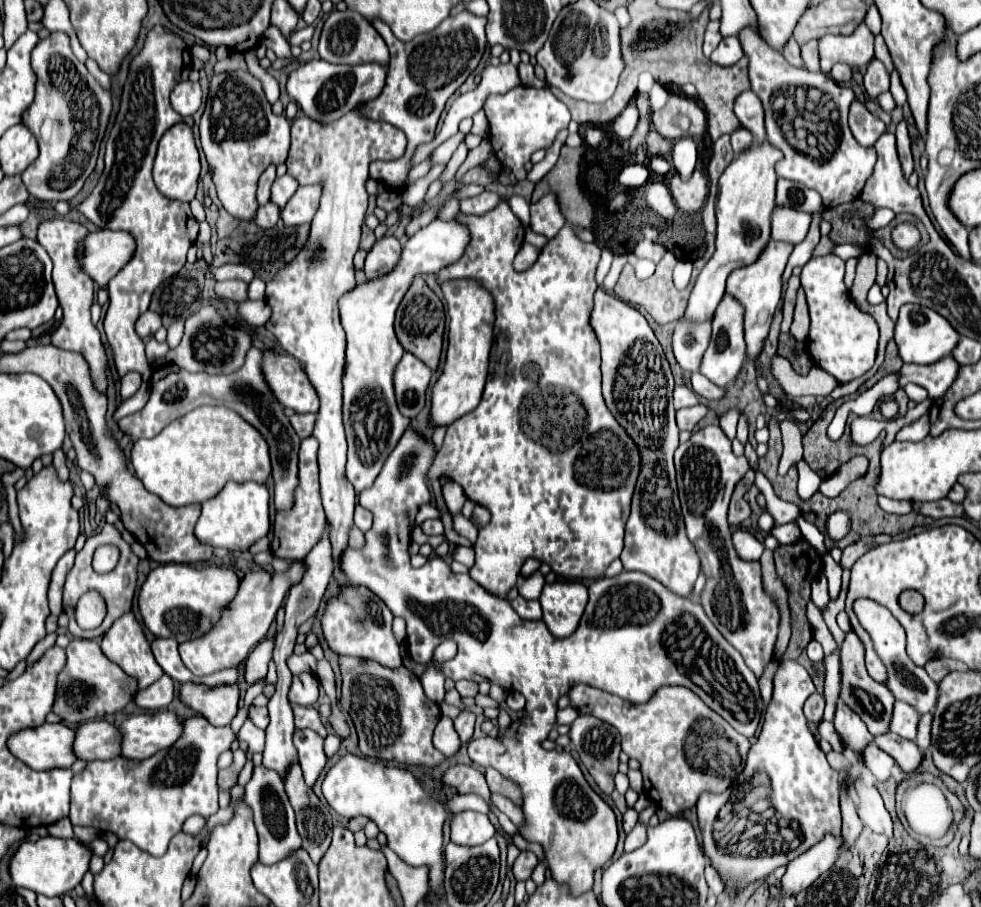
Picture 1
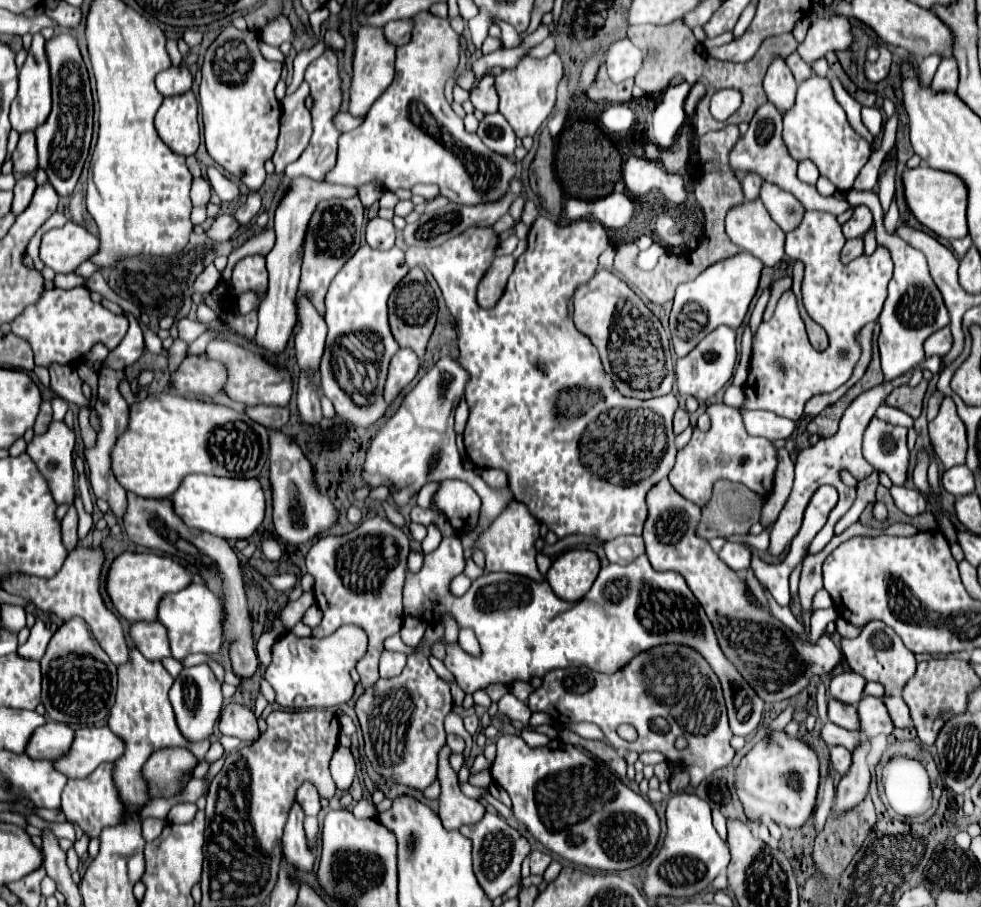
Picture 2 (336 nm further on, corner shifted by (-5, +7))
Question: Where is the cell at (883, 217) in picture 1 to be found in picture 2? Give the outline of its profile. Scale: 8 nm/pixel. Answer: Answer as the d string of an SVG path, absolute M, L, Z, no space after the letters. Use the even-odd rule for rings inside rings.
M766 102L764 106L760 106L756 110L754 118L750 120L750 128L748 128L746 136L740 138L738 144L734 146L734 150L730 154L730 168L736 170L736 174L744 174L744 172L760 174L764 180L774 182L782 190L792 192L806 206L806 210L820 210L820 212L830 212L830 214L838 216L838 214L844 214L846 210L852 208L842 198L834 198L834 196L824 198L824 196L820 196L816 186L804 184L796 178L796 162L790 158L790 154L786 154L786 146L782 142L782 114L770 102Z

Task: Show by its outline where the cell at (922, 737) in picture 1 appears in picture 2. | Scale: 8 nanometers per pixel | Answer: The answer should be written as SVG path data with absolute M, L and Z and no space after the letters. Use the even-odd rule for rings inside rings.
M896 696L896 698L884 698L888 710L890 710L890 716L892 716L892 722L896 728L910 728L912 726L912 718L910 718L910 710L906 706L906 702Z

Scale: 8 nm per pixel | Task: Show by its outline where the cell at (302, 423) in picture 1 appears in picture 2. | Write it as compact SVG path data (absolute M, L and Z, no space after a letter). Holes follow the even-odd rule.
M252 406L246 410L246 414L254 418L254 422L266 428L276 428L276 430L280 430L290 418L290 410L280 406Z

